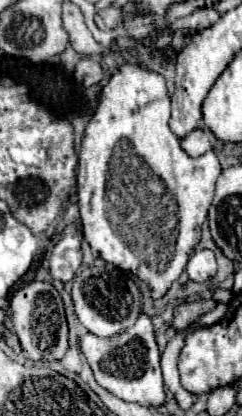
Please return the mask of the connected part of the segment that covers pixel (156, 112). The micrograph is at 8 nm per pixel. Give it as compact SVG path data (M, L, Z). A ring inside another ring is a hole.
M122 65L118 69L116 75L112 75L110 83L102 89L100 93L100 103L98 103L98 109L94 113L94 117L90 119L88 127L86 127L86 133L84 133L84 139L82 139L82 147L80 147L80 163L78 163L78 209L80 209L80 217L82 217L82 231L84 231L84 239L90 243L92 247L92 255L98 257L98 259L104 259L106 263L112 263L120 269L126 269L126 271L132 271L136 273L142 281L146 281L152 289L152 297L162 297L170 285L180 277L180 273L184 271L186 267L186 261L190 257L190 251L198 245L200 241L200 227L208 215L208 207L212 203L212 197L214 197L214 185L216 185L216 179L222 171L220 167L220 161L216 157L214 151L208 151L196 159L188 157L180 143L178 143L178 137L170 131L168 127L168 119L170 119L170 97L168 97L168 91L166 91L166 81L162 75L158 73L152 73L152 71L144 71L140 69L138 65Z

